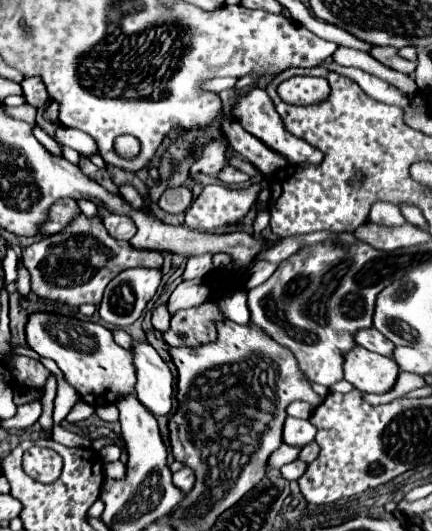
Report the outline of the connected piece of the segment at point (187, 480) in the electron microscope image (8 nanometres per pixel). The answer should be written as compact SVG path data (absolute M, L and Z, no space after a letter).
M184 467L182 471L176 471L176 473L174 473L174 485L180 487L184 493L192 491L194 481L196 481L196 477L194 477L194 471L192 471L190 467Z

